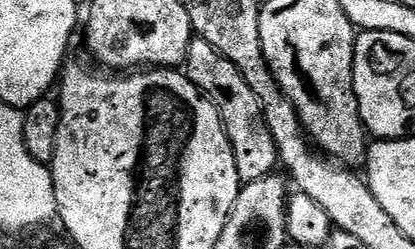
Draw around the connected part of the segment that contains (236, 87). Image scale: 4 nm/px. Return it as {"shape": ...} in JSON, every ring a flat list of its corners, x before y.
{"shape":[[201,38,191,39,184,71,187,78,202,91,202,95,217,107,236,158,239,181,251,184,271,175,279,167,278,147,272,138,272,130,268,130,268,122,264,122,260,98,256,98,252,86,244,82,244,74,240,74,240,70,236,70,236,66,232,66,232,62,212,46,212,42]]}

